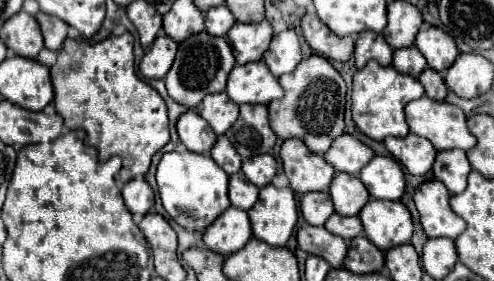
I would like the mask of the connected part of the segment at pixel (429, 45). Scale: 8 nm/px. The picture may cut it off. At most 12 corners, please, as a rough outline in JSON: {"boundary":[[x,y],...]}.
{"boundary":[[436,26],[416,34],[416,48],[440,74],[458,56],[452,36]]}

